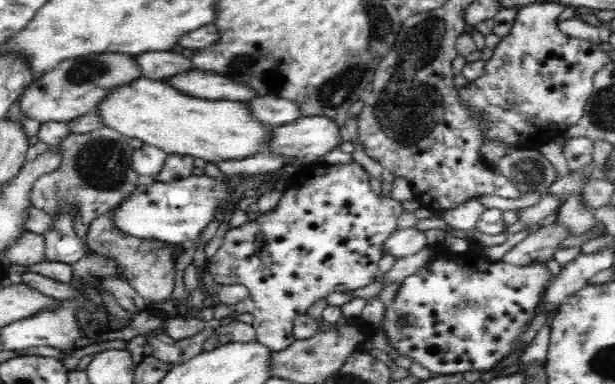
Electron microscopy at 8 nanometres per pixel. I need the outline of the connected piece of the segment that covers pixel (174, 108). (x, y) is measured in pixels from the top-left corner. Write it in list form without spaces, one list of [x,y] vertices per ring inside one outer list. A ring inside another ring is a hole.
[[[143,76],[127,83],[126,86],[115,87],[114,91],[98,104],[94,112],[101,117],[103,126],[119,132],[121,137],[137,138],[143,144],[159,148],[168,155],[189,155],[214,163],[220,160],[239,160],[271,150],[271,131],[274,128],[263,125],[263,121],[251,117],[251,108],[244,104],[244,101],[203,100],[201,97],[187,96],[185,92],[179,92],[166,82],[154,81]]]

